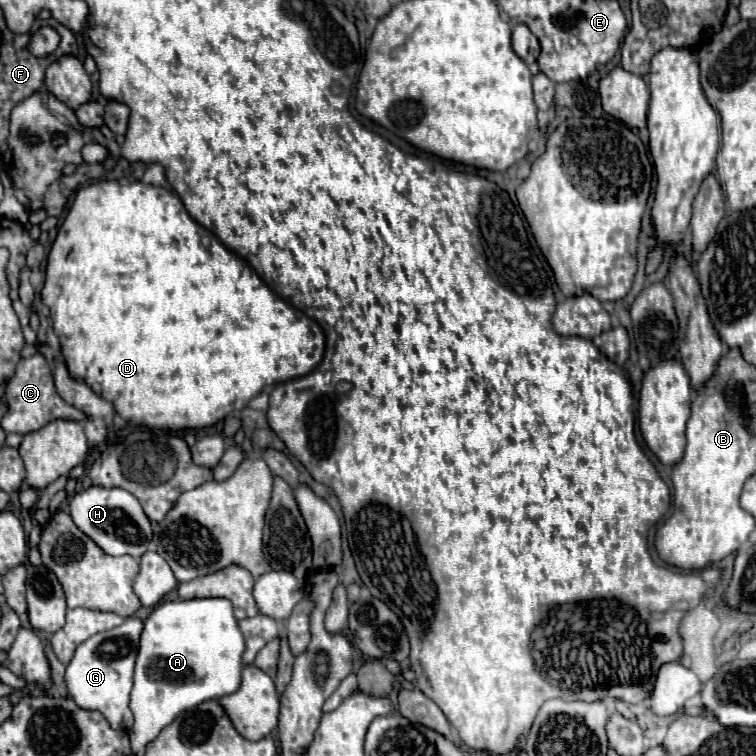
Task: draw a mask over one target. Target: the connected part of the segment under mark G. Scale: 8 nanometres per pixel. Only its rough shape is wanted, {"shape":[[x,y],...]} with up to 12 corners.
{"shape":[[130,616],[76,648],[68,694],[130,730],[144,622]]}

